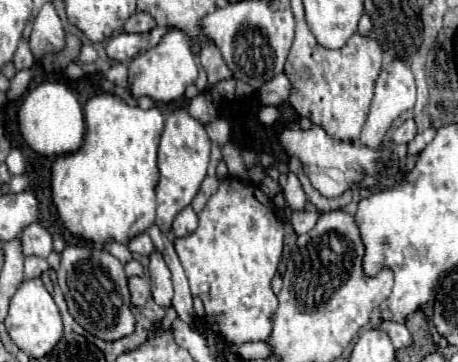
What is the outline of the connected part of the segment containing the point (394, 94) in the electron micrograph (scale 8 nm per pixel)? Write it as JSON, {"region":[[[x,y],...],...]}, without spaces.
{"region":[[[394,61],[392,65],[388,65],[376,79],[376,89],[374,89],[374,99],[372,99],[372,107],[368,113],[368,119],[364,123],[362,135],[358,139],[358,143],[362,147],[370,147],[370,149],[378,149],[384,141],[386,131],[390,129],[392,121],[406,109],[412,109],[416,101],[416,85],[414,85],[414,77],[412,71],[408,69],[408,65],[404,61]]]}

